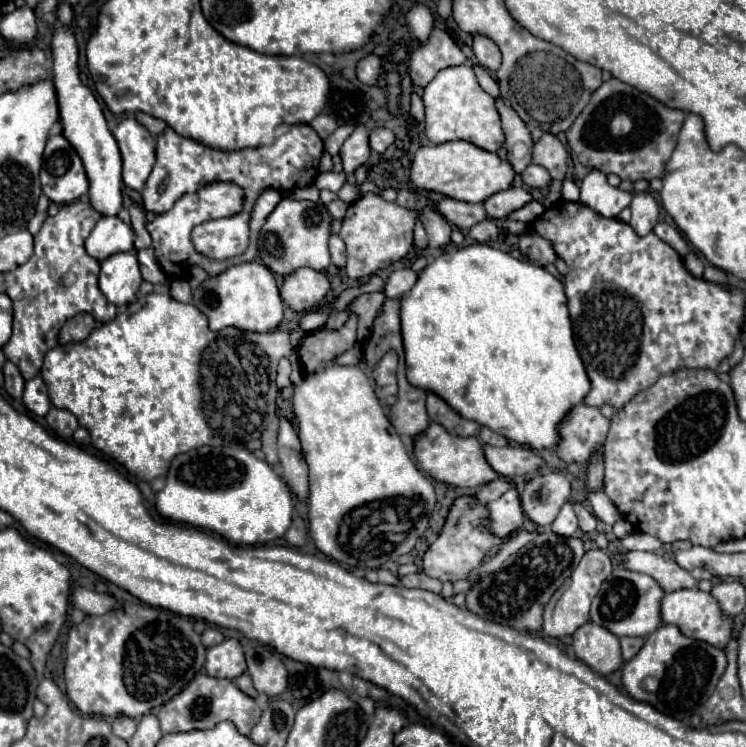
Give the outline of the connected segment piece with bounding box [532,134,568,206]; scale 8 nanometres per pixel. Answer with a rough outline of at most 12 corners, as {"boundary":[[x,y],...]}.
{"boundary":[[554,134],[534,144],[532,162],[552,178],[544,206],[560,198],[568,152]]}

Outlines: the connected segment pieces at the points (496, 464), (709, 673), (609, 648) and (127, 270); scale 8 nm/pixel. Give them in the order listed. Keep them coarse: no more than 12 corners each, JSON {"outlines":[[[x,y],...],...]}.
{"outlines":[[[484,446],[502,476],[534,474],[546,462],[524,446]],[[660,626],[624,664],[626,692],[688,722],[726,654]],[[586,622],[572,638],[576,658],[608,676],[622,666],[620,640]],[[132,252],[102,260],[100,290],[112,304],[134,302],[142,276]]]}

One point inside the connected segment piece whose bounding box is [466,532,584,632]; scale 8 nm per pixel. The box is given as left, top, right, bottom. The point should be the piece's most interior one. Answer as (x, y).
(516, 595)

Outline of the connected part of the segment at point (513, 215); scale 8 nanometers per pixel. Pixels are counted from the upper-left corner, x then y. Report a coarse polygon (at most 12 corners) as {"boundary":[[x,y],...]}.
{"boundary":[[534,200],[510,212],[510,220],[534,222],[544,206]]}

